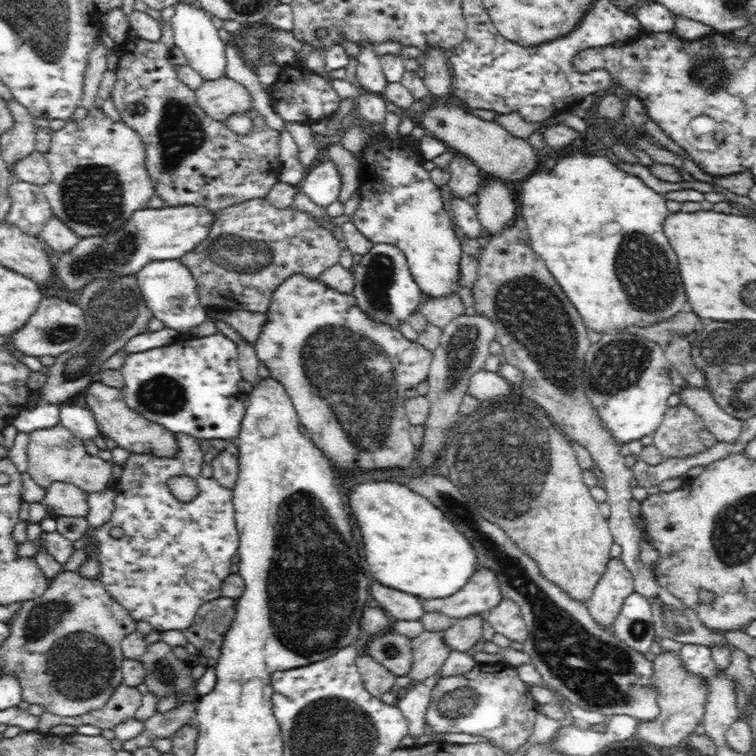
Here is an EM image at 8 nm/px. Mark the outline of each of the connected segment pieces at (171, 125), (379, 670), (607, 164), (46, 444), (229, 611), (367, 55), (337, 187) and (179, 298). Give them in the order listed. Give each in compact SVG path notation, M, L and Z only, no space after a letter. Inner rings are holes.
M136 31L121 44L114 47L118 55L115 68L116 82L111 98L121 120L134 128L142 138L147 153L146 168L155 183L155 195L164 200L166 206L198 205L208 207L216 213L222 208L245 200L266 197L269 191L279 182L280 175L280 136L270 128L266 118L255 109L245 114L250 118L252 128L248 134L237 134L228 127L226 120L213 120L198 106L196 93L186 86L176 72L177 66L171 61L171 51L160 41L154 43L140 37ZM162 144L202 144L202 146L162 146Z
M369 655L357 659L358 673L361 674L365 689L372 696L380 696L394 689L394 679L397 677L382 664L374 661Z
M568 156L558 162L558 166L552 172L532 174L522 184L520 194L519 213L527 224L527 231L533 252L536 252L547 266L548 272L554 277L558 286L564 291L568 300L573 304L576 312L581 316L582 324L592 332L598 332L602 336L609 333L626 333L628 328L646 328L652 324L658 324L664 320L670 320L675 314L689 308L686 306L686 292L682 292L682 280L678 280L678 258L674 256L674 248L670 248L670 242L662 230L664 220L668 218L669 212L666 199L661 194L656 194L648 186L642 183L636 176L624 174L614 168L614 164L604 156Z
M60 424L50 428L37 428L28 433L29 439L23 450L27 462L27 473L32 480L43 489L50 488L54 482L75 484L89 495L102 492L112 485L110 481L111 462L106 462L84 449L82 439L79 439Z
M220 596L214 604L203 605L192 626L184 631L189 642L196 644L206 657L218 658L219 648L234 618L234 604L234 599Z
M364 44L360 48L361 53L357 57L356 67L359 86L365 93L382 96L388 82L382 70L381 59L374 55L372 44Z
M331 159L316 163L309 168L309 173L300 186L305 195L326 208L331 202L338 200L342 190L342 174L338 164Z
M156 260L144 265L136 272L139 289L152 311L153 316L164 322L168 328L178 333L188 333L204 320L207 320L201 303L200 291L190 269L178 260Z

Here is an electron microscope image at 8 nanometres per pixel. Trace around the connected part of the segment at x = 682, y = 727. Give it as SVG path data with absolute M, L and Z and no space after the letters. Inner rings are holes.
M657 651L653 661L653 688L656 688L656 701L659 713L652 720L638 720L634 738L642 740L654 747L677 747L688 734L694 732L698 721L705 714L705 704L708 696L708 684L682 669L678 654Z

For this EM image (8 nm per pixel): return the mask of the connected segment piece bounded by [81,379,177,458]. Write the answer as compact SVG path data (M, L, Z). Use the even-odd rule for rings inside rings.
M94 379L84 390L84 398L81 402L92 411L100 432L104 432L106 437L117 442L117 446L138 454L152 454L166 458L173 458L177 455L177 441L174 440L173 433L130 407L121 389Z

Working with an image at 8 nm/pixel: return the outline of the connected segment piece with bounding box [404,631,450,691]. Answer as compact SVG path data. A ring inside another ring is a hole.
M425 631L411 640L412 668L406 675L410 679L410 683L404 691L428 681L440 671L442 664L446 662L446 658L450 654L450 650L444 645L442 638L444 638L444 632Z

